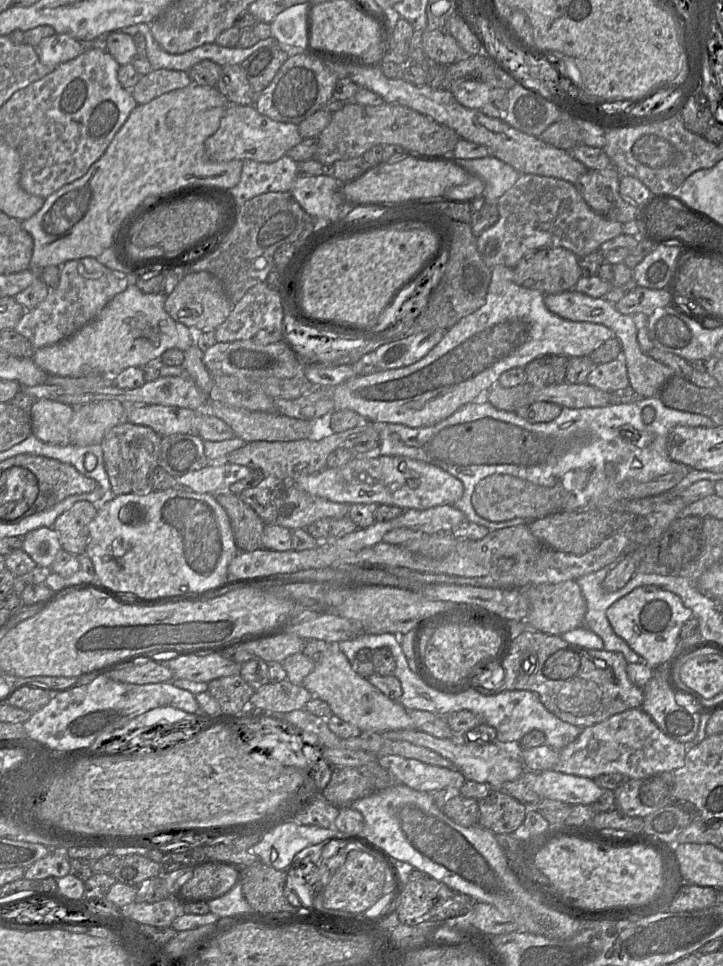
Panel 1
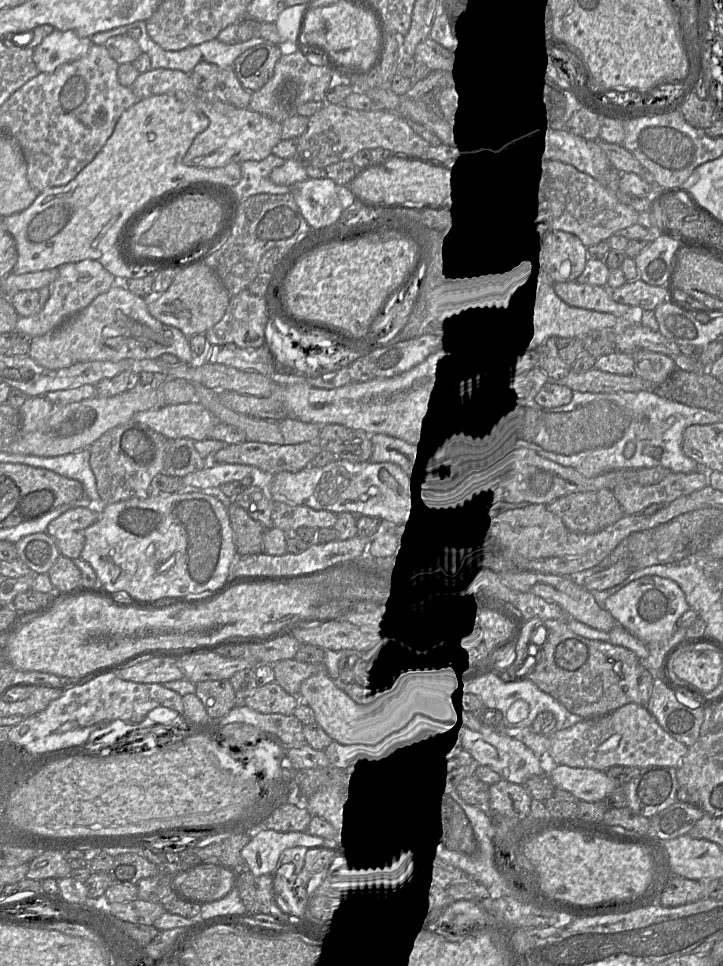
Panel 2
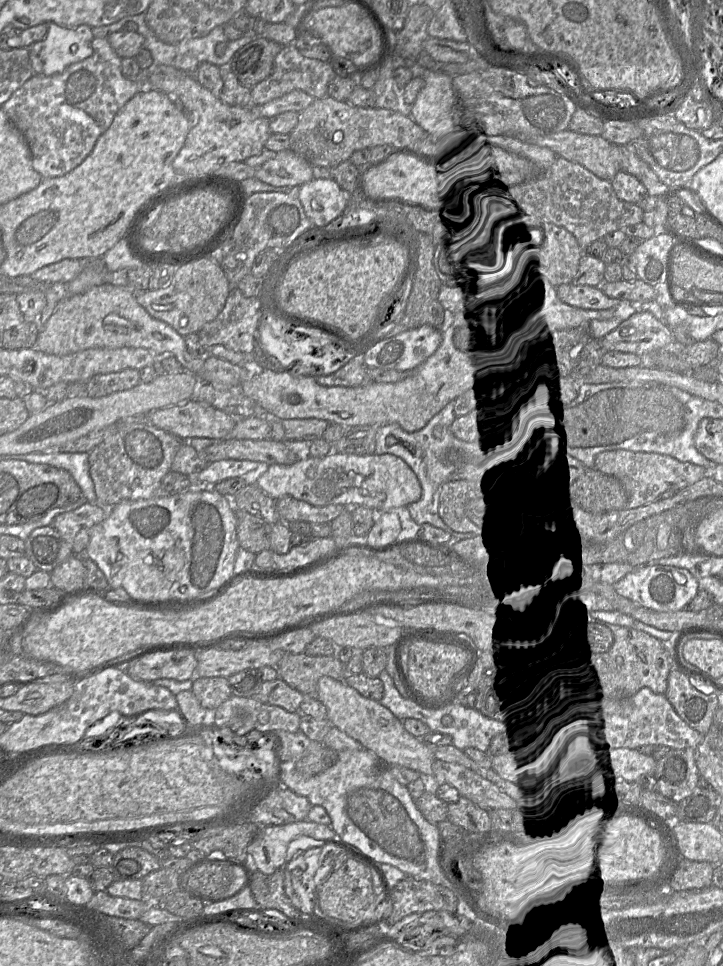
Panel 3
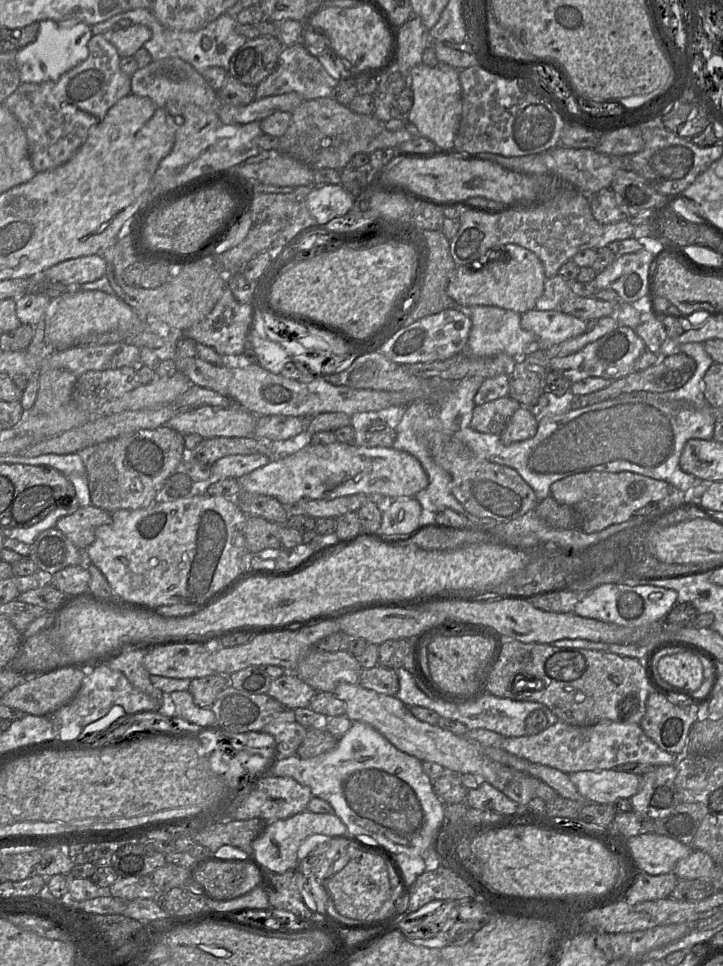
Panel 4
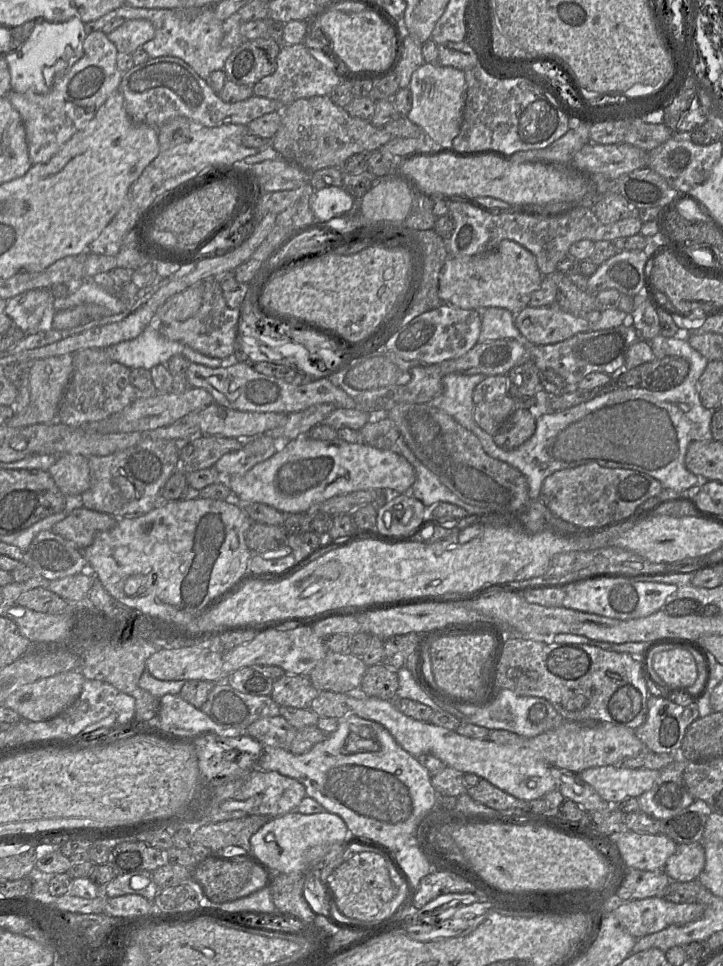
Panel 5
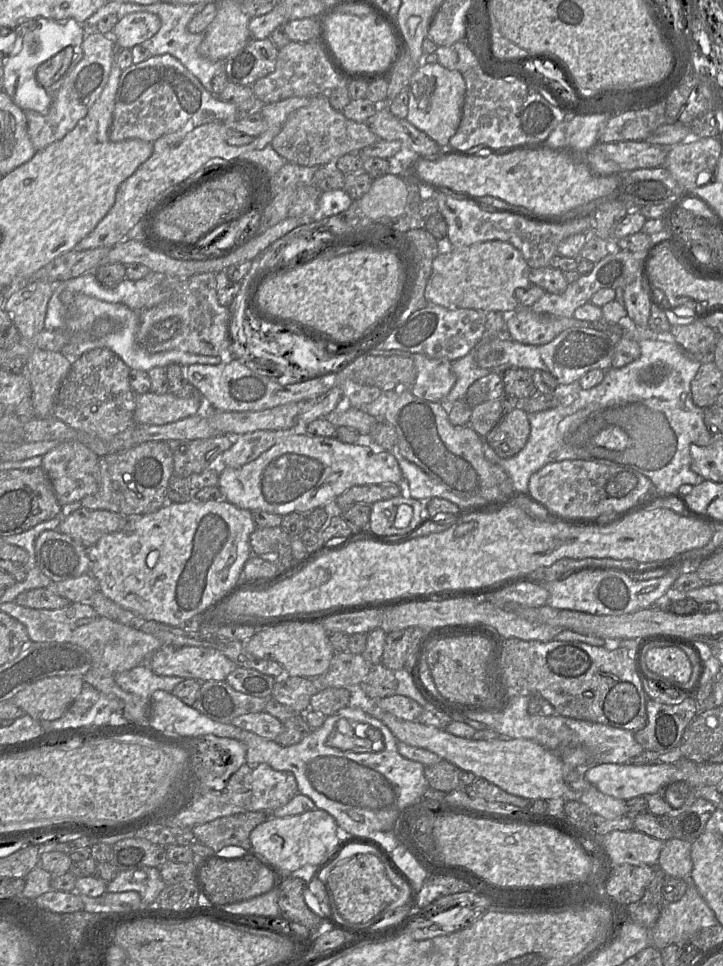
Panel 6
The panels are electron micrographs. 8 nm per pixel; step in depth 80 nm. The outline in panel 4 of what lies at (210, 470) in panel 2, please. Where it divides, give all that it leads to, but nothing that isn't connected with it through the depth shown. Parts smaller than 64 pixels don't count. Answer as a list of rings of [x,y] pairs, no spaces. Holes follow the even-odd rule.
[[[262,454],[223,457],[211,466],[211,483],[226,478],[239,479],[269,462],[269,457]]]

